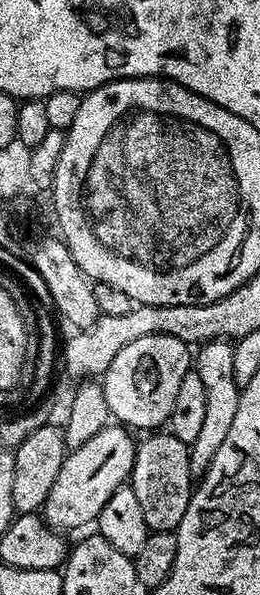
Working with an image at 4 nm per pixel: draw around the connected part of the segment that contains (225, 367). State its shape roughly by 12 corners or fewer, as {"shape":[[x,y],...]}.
{"shape":[[234,344],[197,349],[207,410],[190,445],[191,477],[212,466],[236,419],[242,393],[232,370]]}

